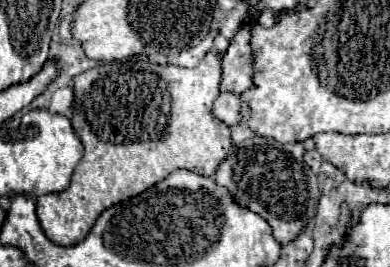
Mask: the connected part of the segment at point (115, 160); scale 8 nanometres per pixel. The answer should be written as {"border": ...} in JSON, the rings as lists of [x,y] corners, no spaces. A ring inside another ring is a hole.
{"border":[[[215,51],[207,53],[205,59],[193,69],[177,65],[159,65],[129,57],[125,61],[97,65],[77,75],[73,79],[75,103],[71,121],[85,147],[85,155],[73,171],[69,189],[61,193],[41,195],[37,199],[37,217],[45,235],[53,243],[63,247],[81,243],[105,209],[147,191],[175,169],[189,169],[199,175],[213,177],[223,159],[227,159],[231,147],[229,127],[219,121],[211,111],[211,105],[219,95],[219,79],[221,61]]]}

